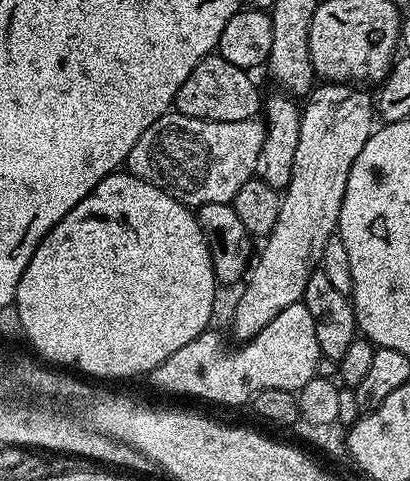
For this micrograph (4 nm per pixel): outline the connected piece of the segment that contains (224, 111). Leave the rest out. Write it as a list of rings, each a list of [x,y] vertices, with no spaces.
[[[219,53],[208,55],[198,65],[194,65],[194,73],[182,81],[182,89],[178,89],[175,110],[186,117],[198,117],[210,121],[246,121],[255,119],[262,111],[262,95],[256,88],[249,72],[238,65],[230,65]]]

